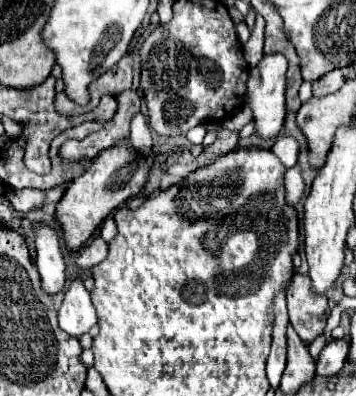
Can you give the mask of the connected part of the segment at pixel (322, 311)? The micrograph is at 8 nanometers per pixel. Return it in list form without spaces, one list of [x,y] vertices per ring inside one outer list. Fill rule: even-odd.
[[[295,274],[287,290],[287,306],[291,326],[303,342],[311,344],[325,330],[331,312],[328,299],[313,292],[309,276]]]

